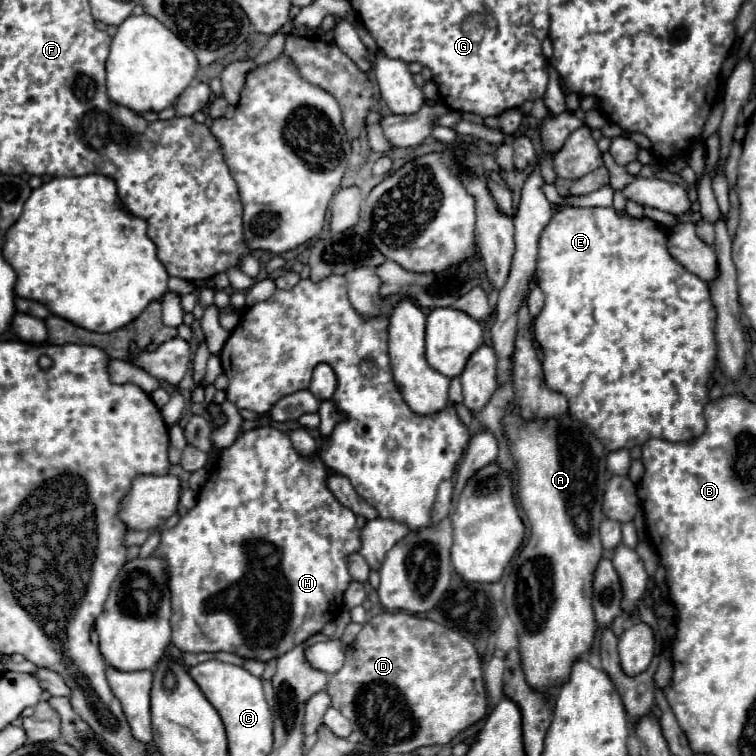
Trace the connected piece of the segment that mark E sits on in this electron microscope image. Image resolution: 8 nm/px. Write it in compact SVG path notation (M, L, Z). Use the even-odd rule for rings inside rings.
M559 206L547 228L543 228L535 272L539 278L537 284L545 294L543 310L535 318L535 340L543 350L543 372L545 372L547 388L551 388L553 392L563 392L563 396L569 402L571 418L587 424L593 436L601 440L607 452L615 452L621 448L631 450L633 446L643 446L643 440L649 440L651 436L667 442L687 442L703 434L705 428L703 408L709 402L707 382L717 364L717 340L715 340L717 310L711 302L709 284L699 280L695 274L689 274L677 260L671 260L671 254L667 252L667 234L659 228L655 220L631 218L627 212L619 214L613 206L609 208Z

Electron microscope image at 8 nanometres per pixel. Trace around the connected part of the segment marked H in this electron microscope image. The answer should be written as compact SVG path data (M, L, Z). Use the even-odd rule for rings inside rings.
M261 426L243 432L229 448L221 450L215 468L209 472L209 480L199 492L199 500L195 508L191 508L175 528L161 532L161 544L155 552L157 556L163 556L169 564L169 588L171 588L171 602L173 602L173 616L171 616L173 644L181 652L199 654L199 652L215 652L215 646L231 646L233 652L243 658L255 658L267 662L295 648L309 636L321 632L321 628L327 622L337 618L339 608L343 604L343 592L351 582L347 570L347 558L361 548L361 532L355 524L357 522L355 514L343 504L339 504L339 500L335 500L333 492L327 488L327 476L329 476L327 468L319 456L301 456L295 450L289 434L271 426Z

